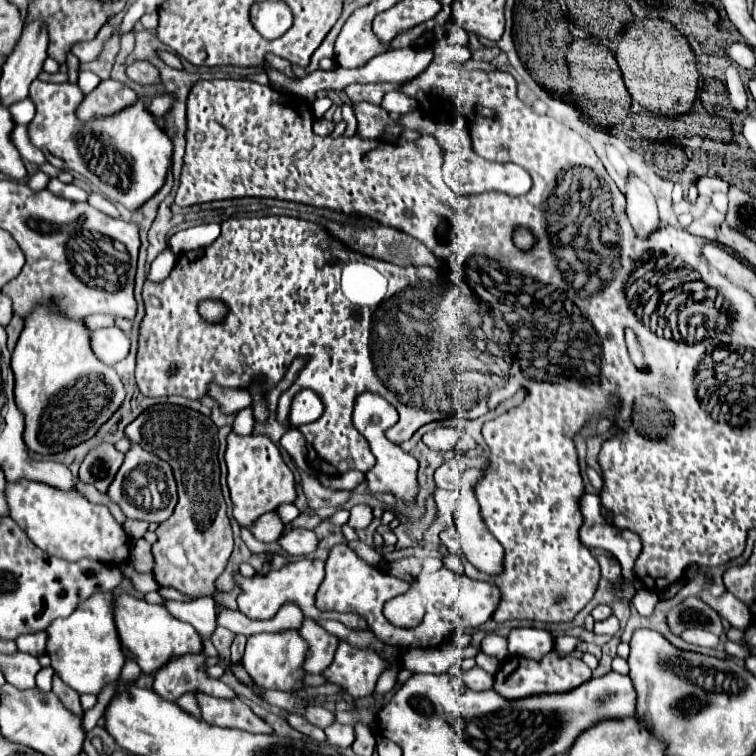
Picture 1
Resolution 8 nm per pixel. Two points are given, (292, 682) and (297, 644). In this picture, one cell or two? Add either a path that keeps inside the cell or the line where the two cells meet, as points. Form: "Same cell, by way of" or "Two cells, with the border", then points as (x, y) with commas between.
Same cell, by way of (293, 663)

